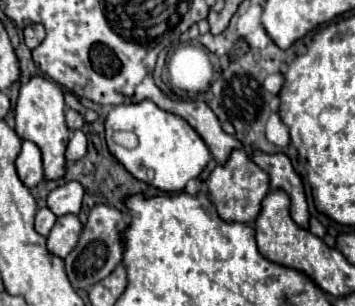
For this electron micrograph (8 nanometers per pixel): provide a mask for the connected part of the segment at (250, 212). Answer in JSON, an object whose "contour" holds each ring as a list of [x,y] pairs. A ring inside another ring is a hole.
{"contour":[[[244,148],[232,150],[232,154],[228,156],[228,160],[224,164],[218,164],[212,174],[206,180],[208,184],[208,192],[212,202],[218,208],[220,218],[224,218],[226,222],[246,222],[252,224],[258,214],[260,214],[260,204],[264,200],[264,196],[270,192],[270,182],[268,182],[268,174],[264,174],[264,170],[260,170],[260,166],[256,166],[248,152]]]}

